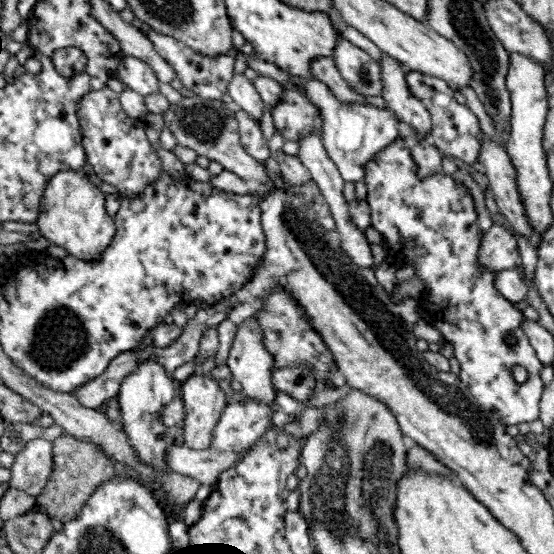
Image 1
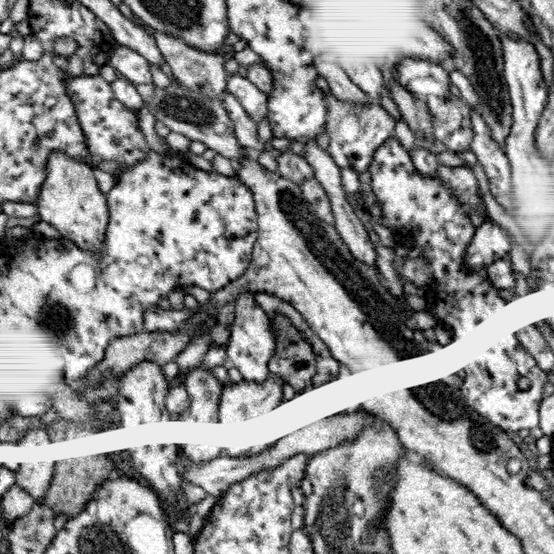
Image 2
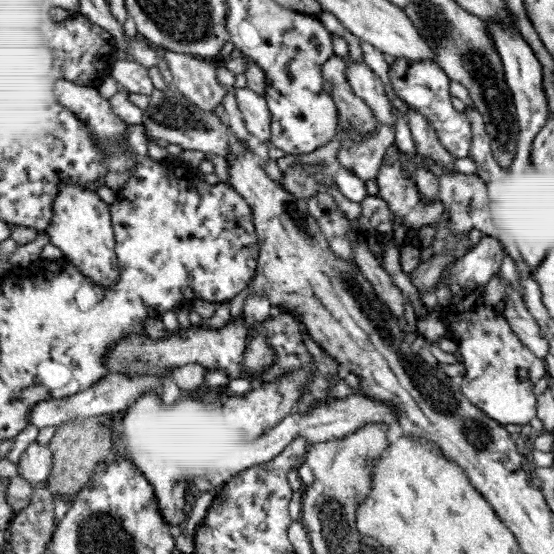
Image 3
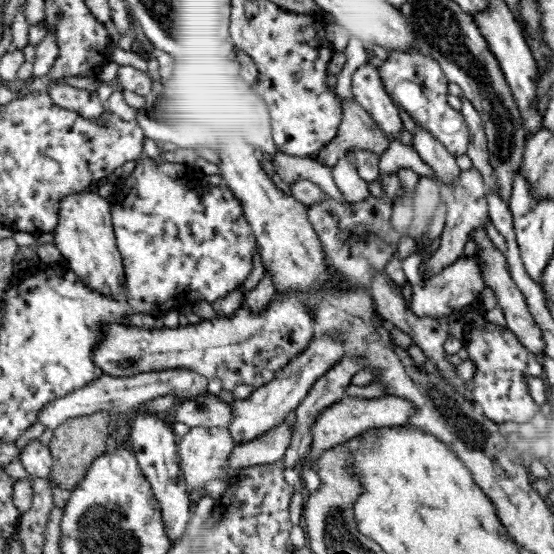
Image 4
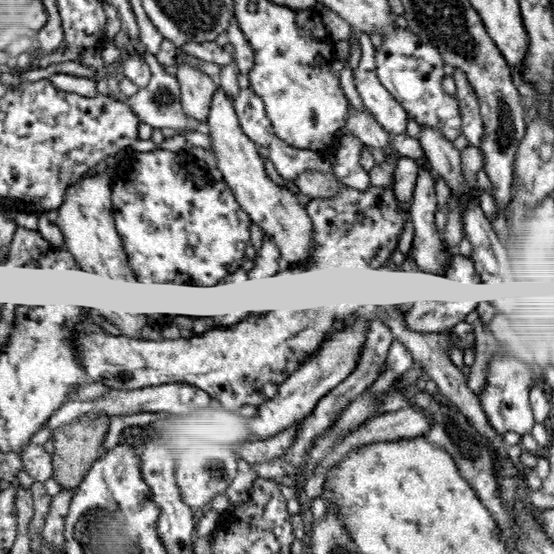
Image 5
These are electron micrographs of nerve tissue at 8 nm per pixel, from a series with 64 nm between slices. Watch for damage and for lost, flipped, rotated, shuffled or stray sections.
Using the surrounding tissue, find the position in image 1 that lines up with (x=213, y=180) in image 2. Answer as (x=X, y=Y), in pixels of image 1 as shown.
(x=216, y=193)

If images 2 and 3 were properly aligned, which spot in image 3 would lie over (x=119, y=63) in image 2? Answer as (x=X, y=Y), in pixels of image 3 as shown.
(x=122, y=75)

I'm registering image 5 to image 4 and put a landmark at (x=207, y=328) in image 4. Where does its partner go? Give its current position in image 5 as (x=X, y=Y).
(x=207, y=343)

